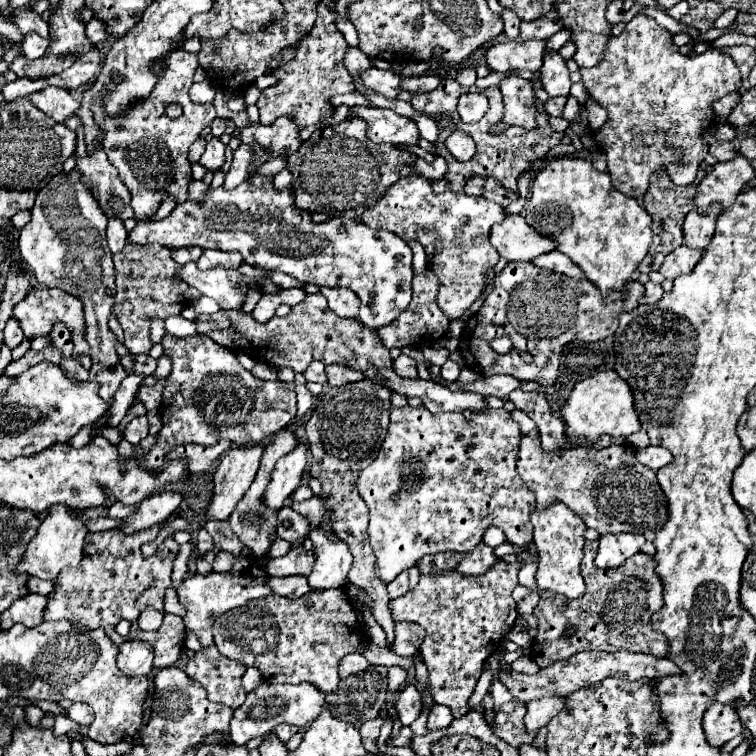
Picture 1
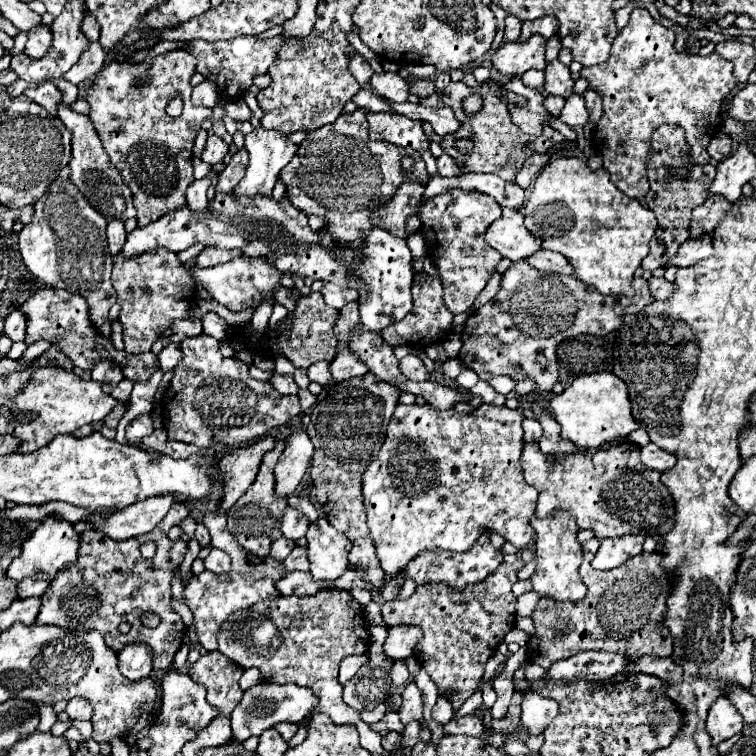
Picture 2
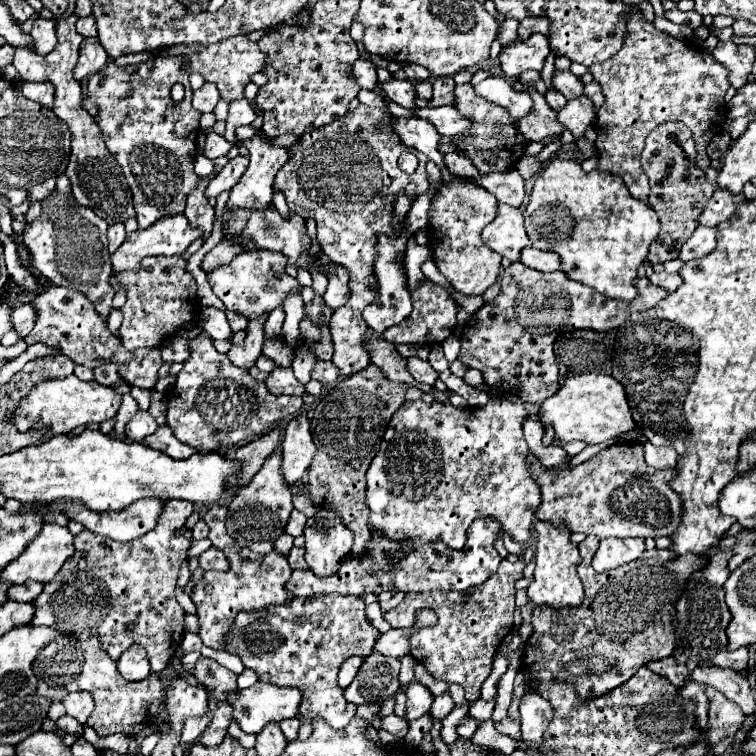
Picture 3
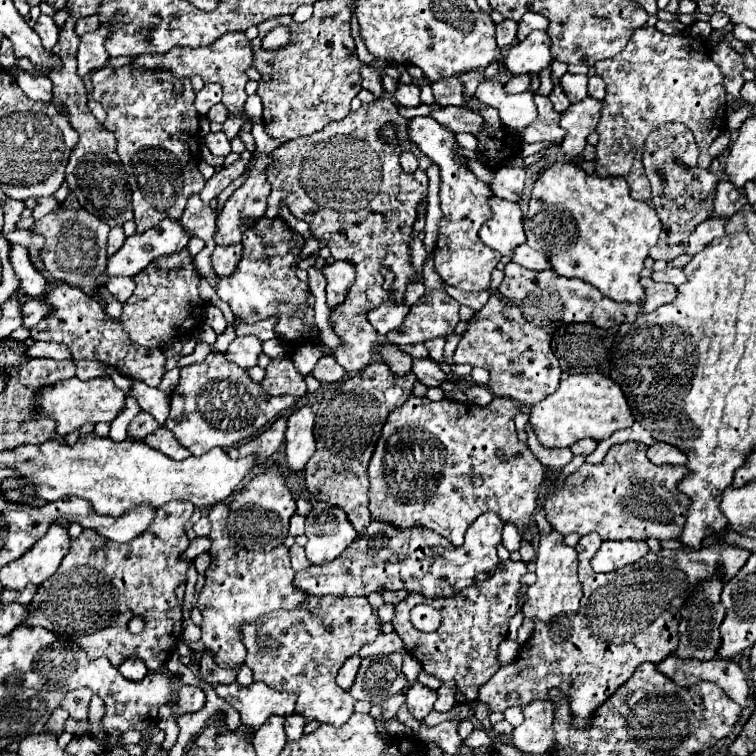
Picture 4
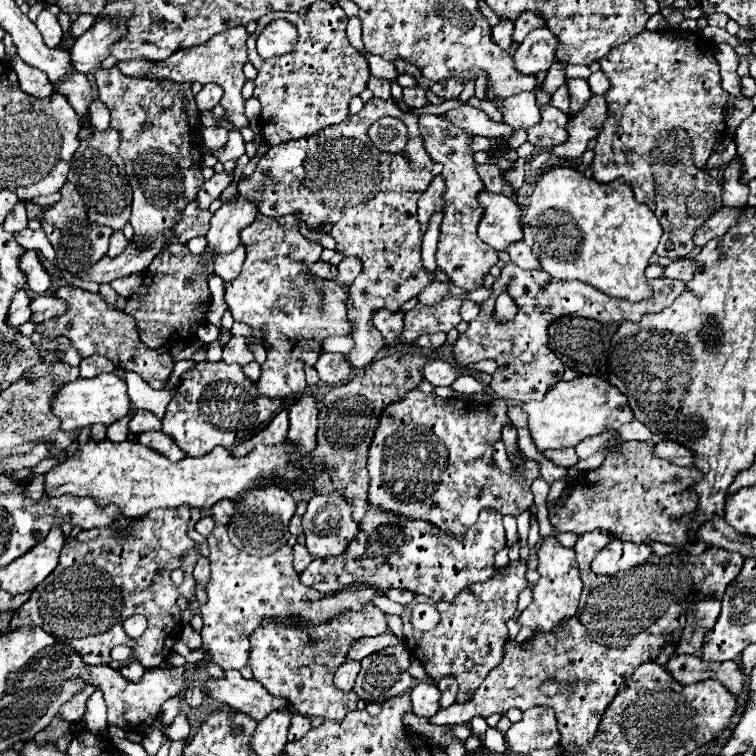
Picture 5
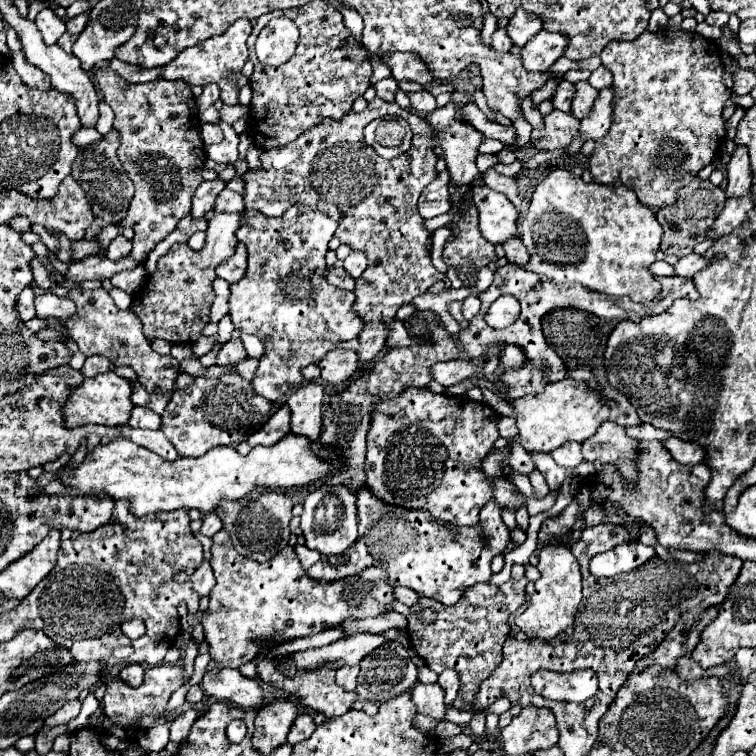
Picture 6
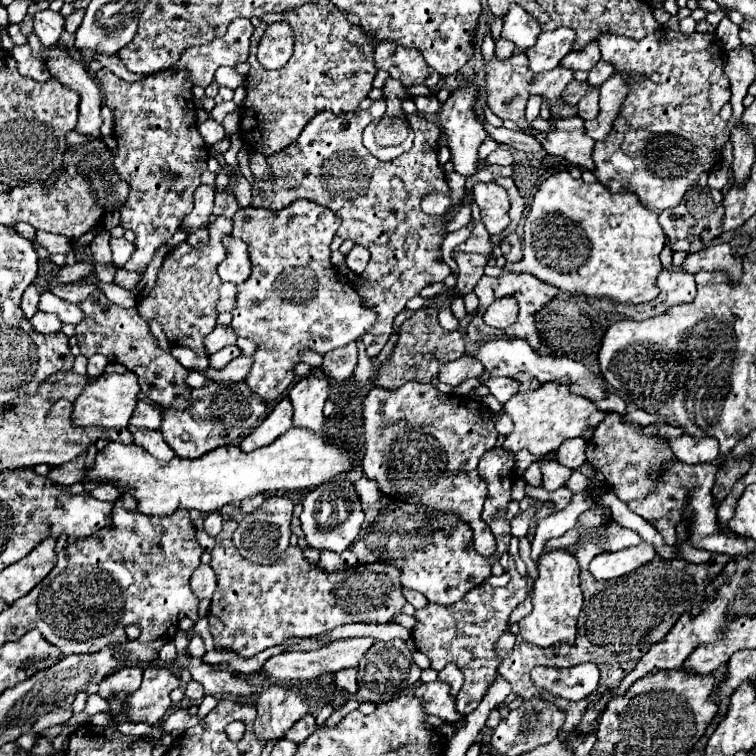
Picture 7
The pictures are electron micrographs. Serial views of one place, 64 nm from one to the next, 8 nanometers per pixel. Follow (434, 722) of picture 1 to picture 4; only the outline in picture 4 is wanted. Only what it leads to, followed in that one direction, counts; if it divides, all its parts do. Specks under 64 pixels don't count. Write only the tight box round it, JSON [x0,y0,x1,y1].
[434,684,456,712]

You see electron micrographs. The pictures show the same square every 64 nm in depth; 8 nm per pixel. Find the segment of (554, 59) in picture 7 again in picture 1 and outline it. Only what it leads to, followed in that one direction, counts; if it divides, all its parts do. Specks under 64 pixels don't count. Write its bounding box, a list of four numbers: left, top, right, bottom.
[486,40,544,72]

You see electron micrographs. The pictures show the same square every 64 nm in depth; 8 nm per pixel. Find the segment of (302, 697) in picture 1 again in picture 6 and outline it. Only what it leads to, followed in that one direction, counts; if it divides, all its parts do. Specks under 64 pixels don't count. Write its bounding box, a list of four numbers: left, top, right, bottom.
[202,668,264,708]

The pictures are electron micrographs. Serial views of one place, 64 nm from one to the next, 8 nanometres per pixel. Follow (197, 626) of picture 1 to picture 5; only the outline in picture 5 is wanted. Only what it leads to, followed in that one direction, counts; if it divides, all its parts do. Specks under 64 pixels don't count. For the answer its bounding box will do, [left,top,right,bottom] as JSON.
[200,500,384,670]

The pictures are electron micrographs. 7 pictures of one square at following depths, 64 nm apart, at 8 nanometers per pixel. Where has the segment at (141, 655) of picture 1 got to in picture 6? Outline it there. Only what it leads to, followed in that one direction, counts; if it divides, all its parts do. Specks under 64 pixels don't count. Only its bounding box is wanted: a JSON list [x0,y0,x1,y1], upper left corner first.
[120,664,144,688]

